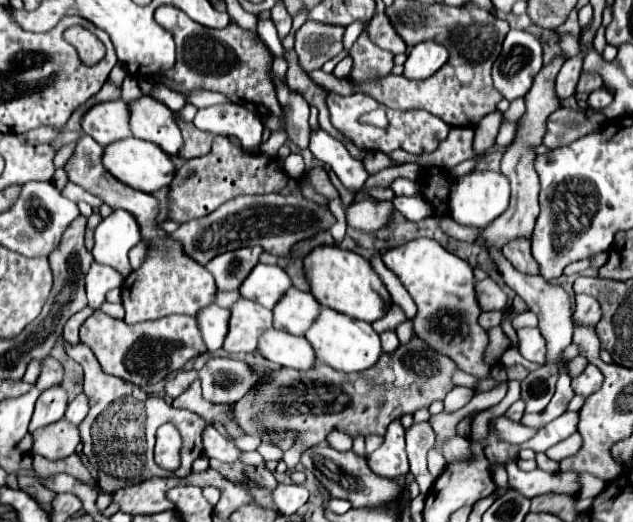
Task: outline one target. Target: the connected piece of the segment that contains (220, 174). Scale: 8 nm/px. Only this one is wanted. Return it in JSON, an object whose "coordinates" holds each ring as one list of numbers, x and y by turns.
{"coordinates":[[216,136,214,146,206,156,188,160,176,172,168,194,170,218,176,222,202,218,236,196,280,192,284,190,286,182,288,176,280,170,280,166,276,166,276,160,264,158,264,154,244,154,240,148,232,146,224,136]]}

